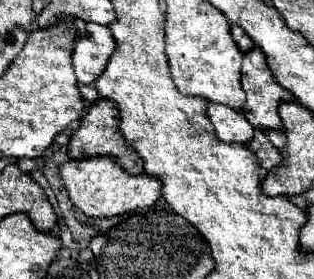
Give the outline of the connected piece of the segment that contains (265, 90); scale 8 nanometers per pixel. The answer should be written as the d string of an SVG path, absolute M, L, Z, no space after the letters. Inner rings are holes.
M260 48L244 54L242 88L246 92L246 104L242 108L246 120L256 128L282 128L278 106L294 100L294 96L272 78Z

